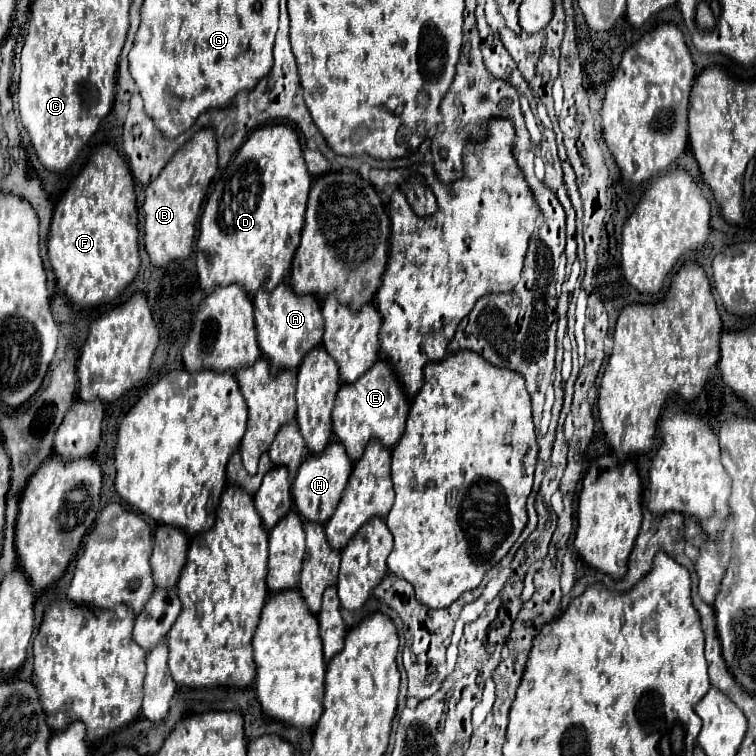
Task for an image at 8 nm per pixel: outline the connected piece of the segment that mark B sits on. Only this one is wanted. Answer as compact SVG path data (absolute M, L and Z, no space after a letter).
M212 129L198 131L146 187L144 203L144 247L154 267L166 267L170 261L188 259L196 237L196 221L202 201L218 169L216 137Z

